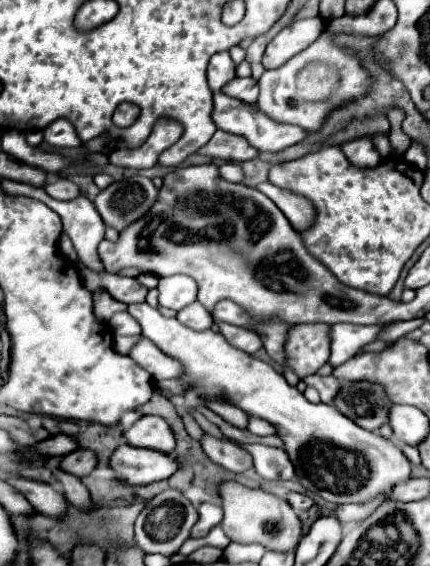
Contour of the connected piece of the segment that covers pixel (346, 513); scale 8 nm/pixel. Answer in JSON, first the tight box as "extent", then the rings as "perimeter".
{"extent":[337,494,383,522],"perimeter":[[[383,494],[373,498],[371,502],[367,504],[343,504],[343,506],[337,506],[337,516],[341,522],[359,522],[363,518],[367,518],[381,502],[383,502]]]}

